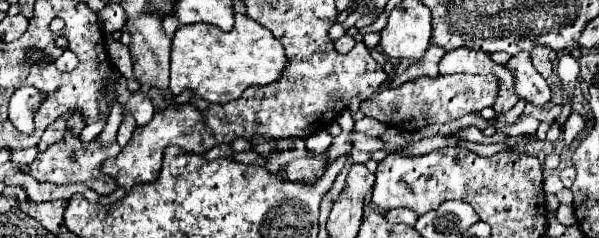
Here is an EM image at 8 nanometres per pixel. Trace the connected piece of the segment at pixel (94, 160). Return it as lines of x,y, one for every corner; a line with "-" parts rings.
67,131
67,135
57,141
55,145
51,145
47,151
37,153
35,161
25,165
23,171
33,175
37,181
47,181
47,183
55,183
55,185
67,185
67,183
83,183
91,189
95,189
99,195
111,195
117,189
117,181
109,179
109,175
105,175
101,171
101,163
109,157
115,157
121,151
119,143
111,143
111,145
99,145
95,141
91,143
83,143
79,139
79,135

